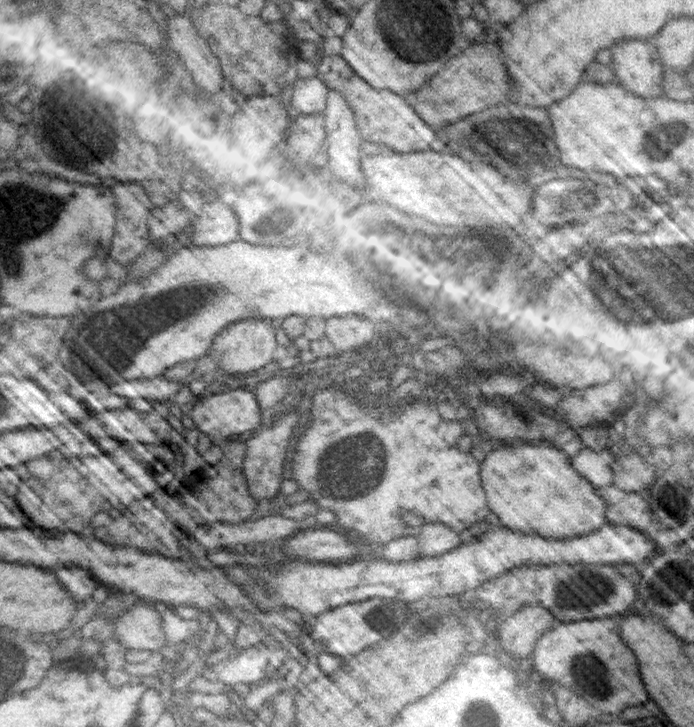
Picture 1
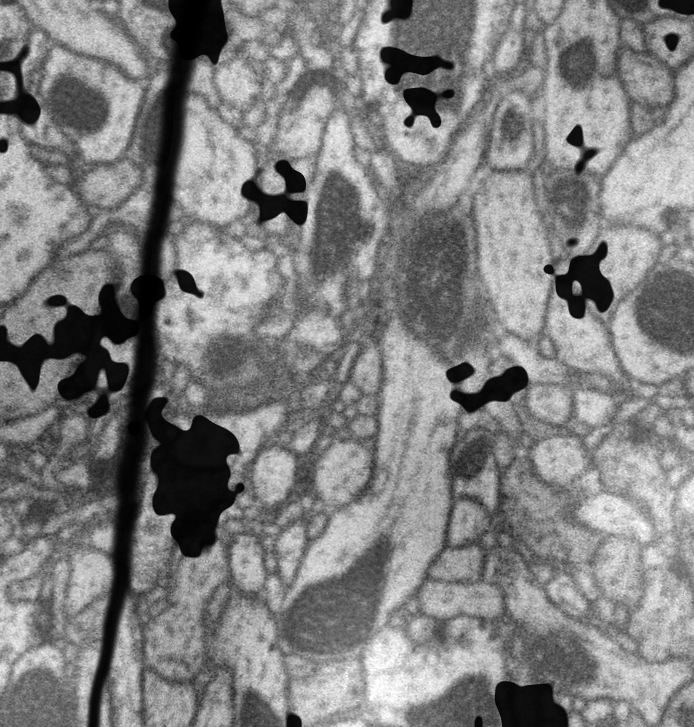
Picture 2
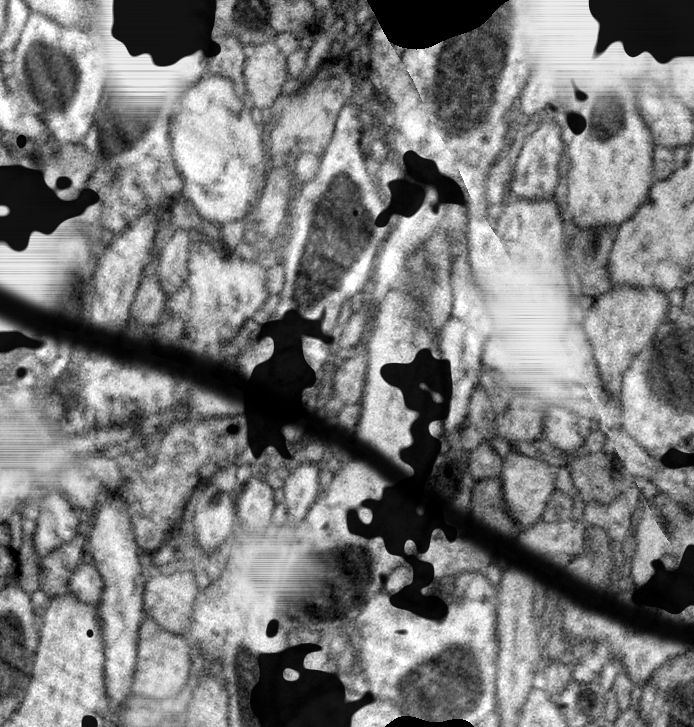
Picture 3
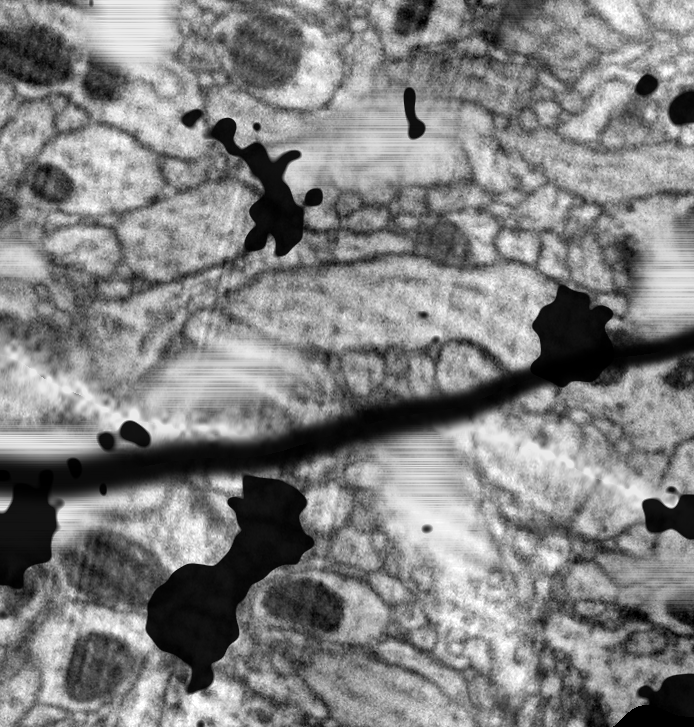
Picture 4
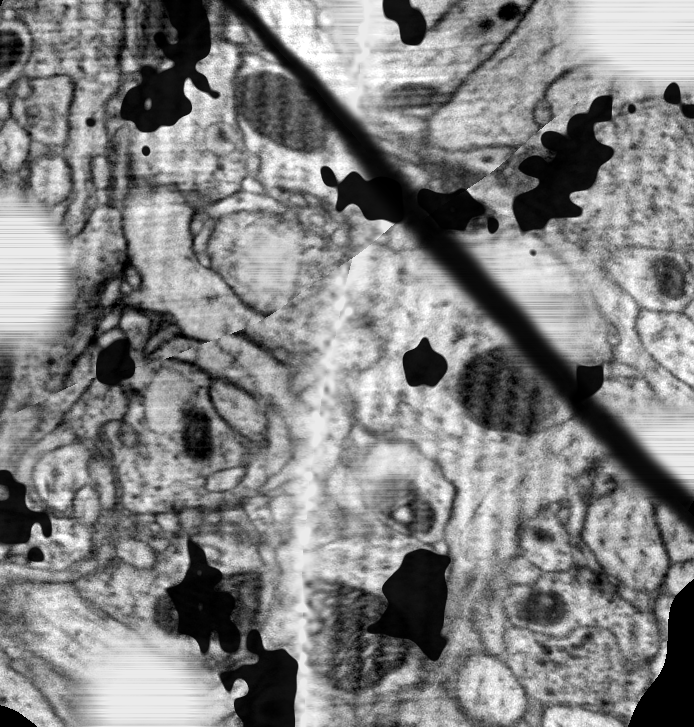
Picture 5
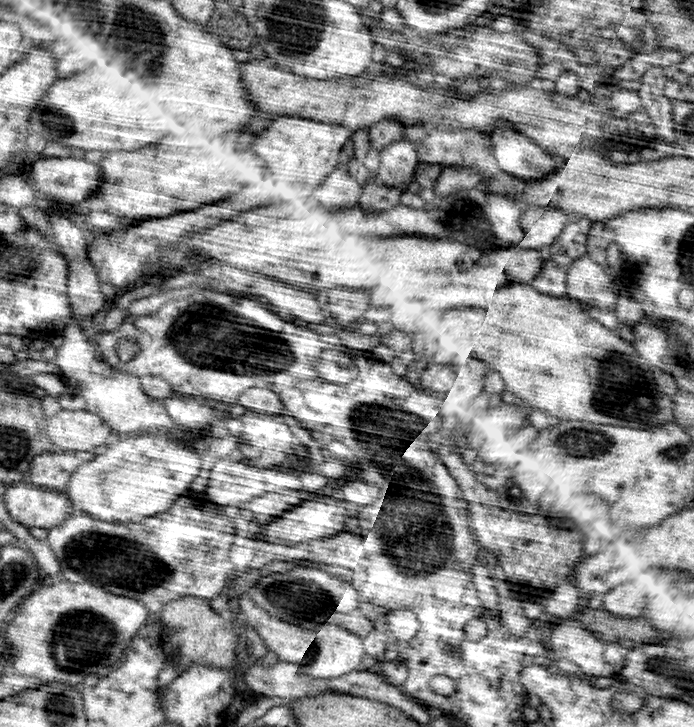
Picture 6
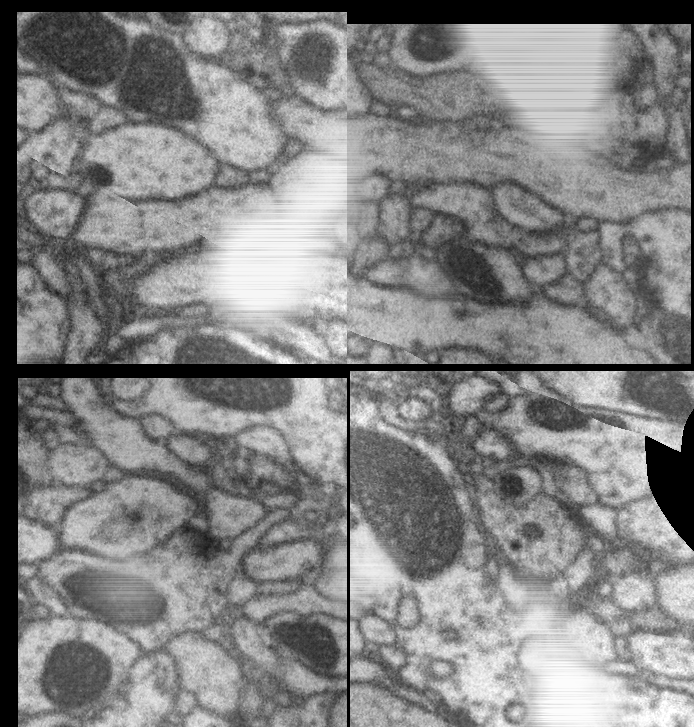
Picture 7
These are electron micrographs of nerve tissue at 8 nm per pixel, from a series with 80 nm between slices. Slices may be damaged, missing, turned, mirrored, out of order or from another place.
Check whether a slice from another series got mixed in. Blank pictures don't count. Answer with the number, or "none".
5

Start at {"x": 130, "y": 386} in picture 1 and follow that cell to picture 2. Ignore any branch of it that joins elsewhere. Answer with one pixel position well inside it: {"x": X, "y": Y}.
{"x": 290, "y": 544}

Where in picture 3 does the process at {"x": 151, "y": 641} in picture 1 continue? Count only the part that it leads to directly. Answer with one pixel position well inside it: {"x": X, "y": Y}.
{"x": 56, "y": 520}

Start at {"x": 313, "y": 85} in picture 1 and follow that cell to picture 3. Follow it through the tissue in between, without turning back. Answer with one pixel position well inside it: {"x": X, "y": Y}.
{"x": 566, "y": 431}

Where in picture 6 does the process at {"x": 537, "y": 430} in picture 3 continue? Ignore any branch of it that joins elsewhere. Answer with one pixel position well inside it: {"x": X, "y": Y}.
{"x": 396, "y": 164}

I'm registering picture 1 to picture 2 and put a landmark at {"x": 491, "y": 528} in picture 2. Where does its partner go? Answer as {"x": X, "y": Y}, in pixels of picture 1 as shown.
{"x": 201, "y": 203}

